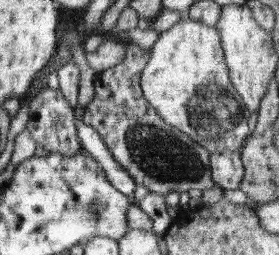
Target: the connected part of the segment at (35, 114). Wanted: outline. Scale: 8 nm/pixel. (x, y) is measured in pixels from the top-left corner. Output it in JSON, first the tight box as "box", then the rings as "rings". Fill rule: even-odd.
{"box":[26,87,83,156],"rings":[[[49,87],[44,88],[41,94],[37,94],[31,99],[29,104],[30,117],[27,121],[26,129],[29,130],[29,136],[35,140],[35,146],[45,150],[48,153],[59,152],[63,156],[75,156],[83,148],[77,136],[77,128],[75,126],[75,111],[70,102],[67,102],[62,91],[53,90]]]}

